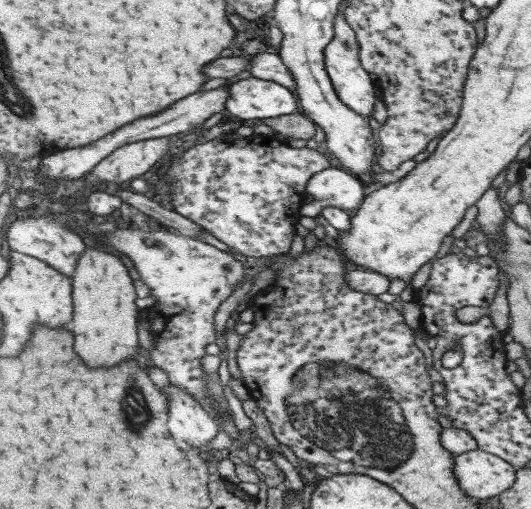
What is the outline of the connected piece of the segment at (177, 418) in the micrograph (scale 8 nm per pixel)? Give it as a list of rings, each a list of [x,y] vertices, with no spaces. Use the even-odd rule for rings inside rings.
[[[171,383],[163,387],[161,394],[166,401],[169,434],[181,444],[181,448],[198,450],[207,446],[218,428],[206,410],[185,389]]]

